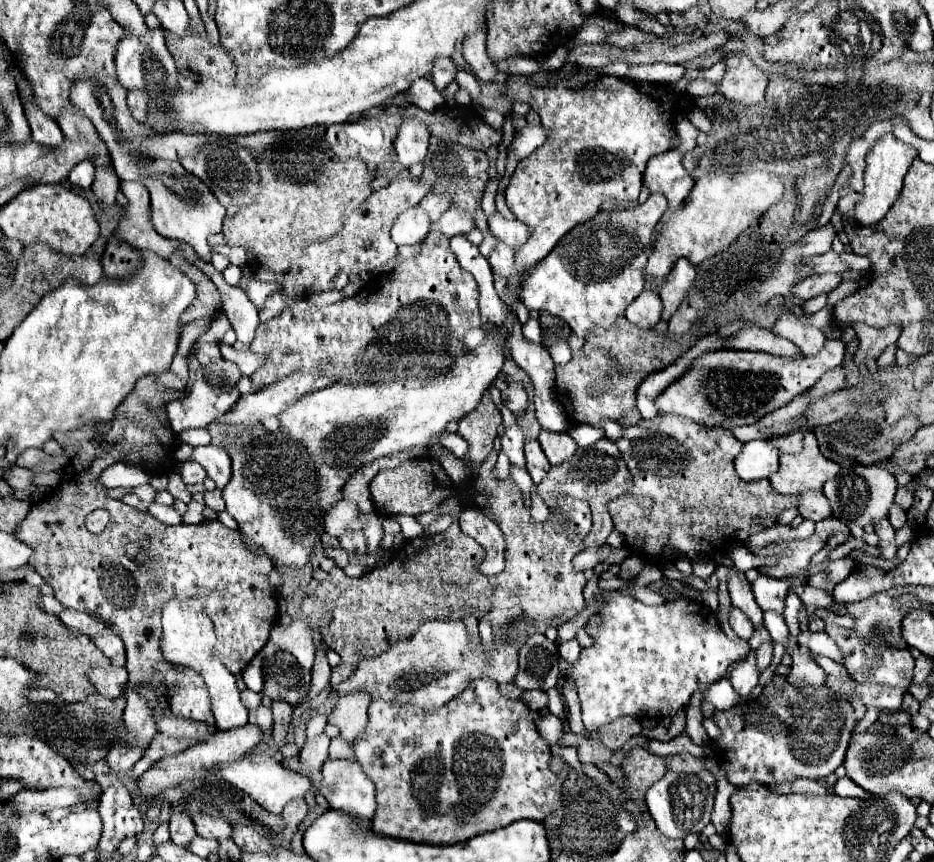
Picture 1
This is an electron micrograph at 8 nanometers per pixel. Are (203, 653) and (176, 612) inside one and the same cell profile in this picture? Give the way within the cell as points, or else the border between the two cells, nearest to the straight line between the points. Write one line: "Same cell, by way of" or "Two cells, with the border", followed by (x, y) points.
Same cell, by way of (182, 638)

